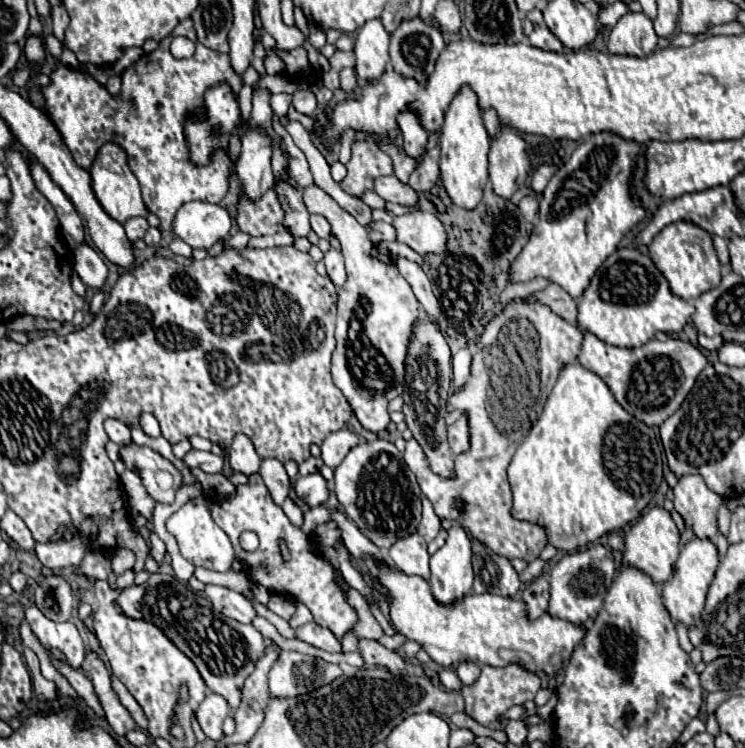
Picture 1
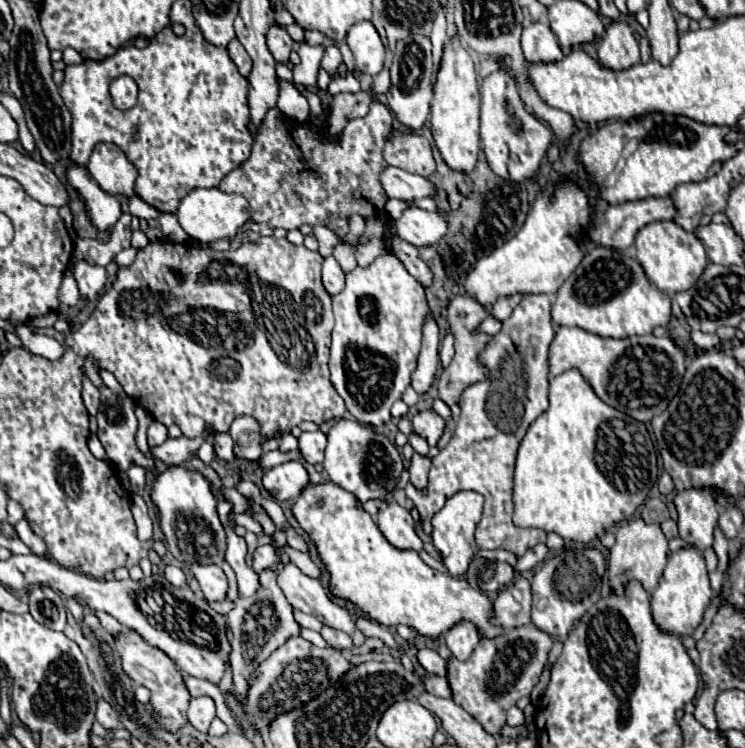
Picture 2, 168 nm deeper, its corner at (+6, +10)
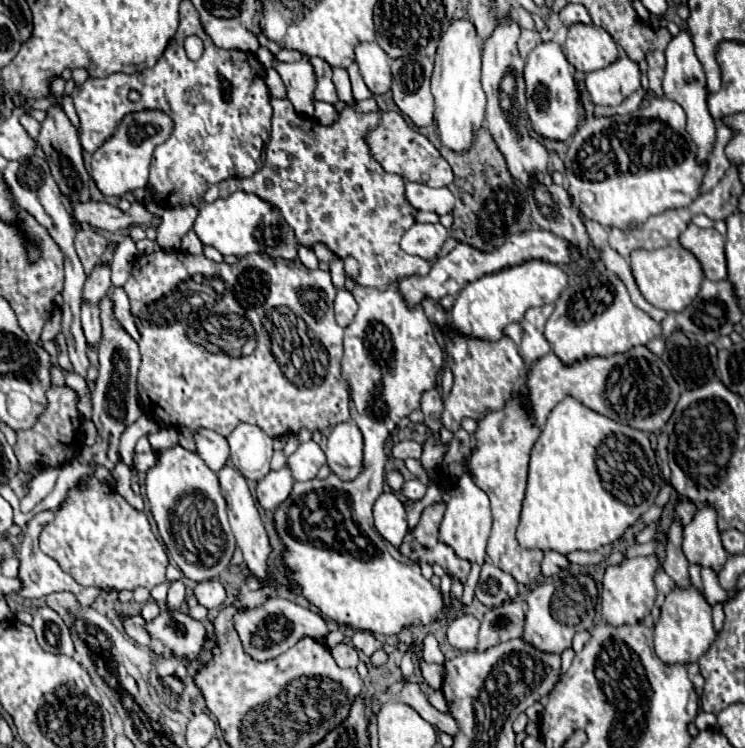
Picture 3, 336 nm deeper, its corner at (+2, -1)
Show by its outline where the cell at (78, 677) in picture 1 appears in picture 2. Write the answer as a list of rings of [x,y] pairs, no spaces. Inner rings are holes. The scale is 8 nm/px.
[[[97,695],[95,717],[97,717],[97,721],[99,721],[105,729],[115,729],[115,727],[119,727],[119,715],[117,715],[117,711],[115,711],[101,695]]]

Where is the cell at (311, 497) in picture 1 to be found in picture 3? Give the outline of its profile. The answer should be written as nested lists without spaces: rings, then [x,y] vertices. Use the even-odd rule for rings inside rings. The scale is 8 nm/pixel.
[[[281,468],[277,472],[269,472],[259,480],[257,484],[257,500],[265,510],[275,510],[289,494],[293,488],[293,476],[289,468]]]

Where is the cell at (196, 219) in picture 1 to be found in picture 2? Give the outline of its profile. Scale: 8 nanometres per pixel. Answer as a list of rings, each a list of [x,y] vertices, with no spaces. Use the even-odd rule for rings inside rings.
[[[211,187],[211,189],[193,189],[179,203],[177,219],[179,219],[179,225],[183,227],[183,231],[191,239],[201,241],[201,243],[217,241],[217,239],[223,239],[223,237],[235,237],[237,229],[243,227],[249,219],[247,201],[241,195],[229,195],[229,193],[223,193],[215,187]]]

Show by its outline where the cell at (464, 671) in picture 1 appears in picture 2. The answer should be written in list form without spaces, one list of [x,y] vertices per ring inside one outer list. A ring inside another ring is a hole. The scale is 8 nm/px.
[[[467,621],[455,625],[445,635],[447,647],[451,649],[453,657],[459,659],[459,661],[467,661],[467,657],[471,657],[471,653],[475,651],[475,645],[479,643],[479,639],[481,639],[479,631],[475,629],[473,623],[467,623]]]

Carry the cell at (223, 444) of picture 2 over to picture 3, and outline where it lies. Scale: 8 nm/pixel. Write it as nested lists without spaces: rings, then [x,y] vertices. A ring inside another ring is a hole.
[[[199,428],[193,432],[193,440],[195,440],[197,454],[213,472],[219,472],[227,464],[229,444],[221,434],[207,428]]]

